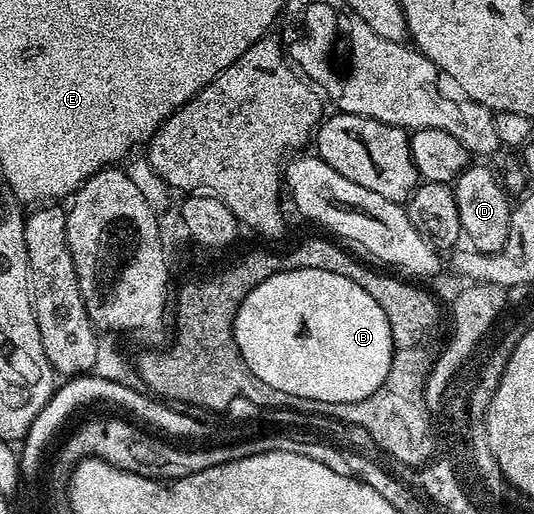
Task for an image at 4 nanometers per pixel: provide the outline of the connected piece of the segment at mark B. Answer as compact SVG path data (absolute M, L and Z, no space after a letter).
M292 269L282 272L280 279L279 276L273 275L260 281L260 285L256 285L256 289L252 289L252 293L248 293L248 297L244 299L240 309L234 315L234 340L240 349L242 360L252 373L256 373L256 376L260 377L260 380L272 385L272 389L280 389L280 393L315 399L318 404L351 403L376 393L376 389L380 389L380 385L384 385L384 381L388 377L388 369L392 365L396 350L392 341L392 329L388 325L388 317L384 317L384 309L380 309L380 305L376 305L372 293L360 289L360 285L356 285L356 281L348 281L348 277L340 277L340 273L328 273L328 269Z

